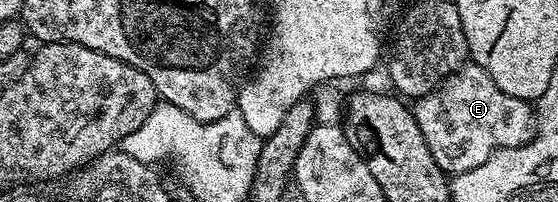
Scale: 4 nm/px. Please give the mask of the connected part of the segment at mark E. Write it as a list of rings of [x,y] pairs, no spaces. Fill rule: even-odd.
[[[466,63],[461,69],[443,81],[438,88],[425,97],[415,98],[411,106],[416,116],[418,127],[422,127],[422,139],[426,139],[426,147],[430,147],[430,155],[434,155],[434,163],[446,175],[465,173],[490,159],[500,149],[522,147],[534,136],[534,109],[529,102],[518,99],[514,95],[506,95],[490,79],[490,75],[475,63]]]

